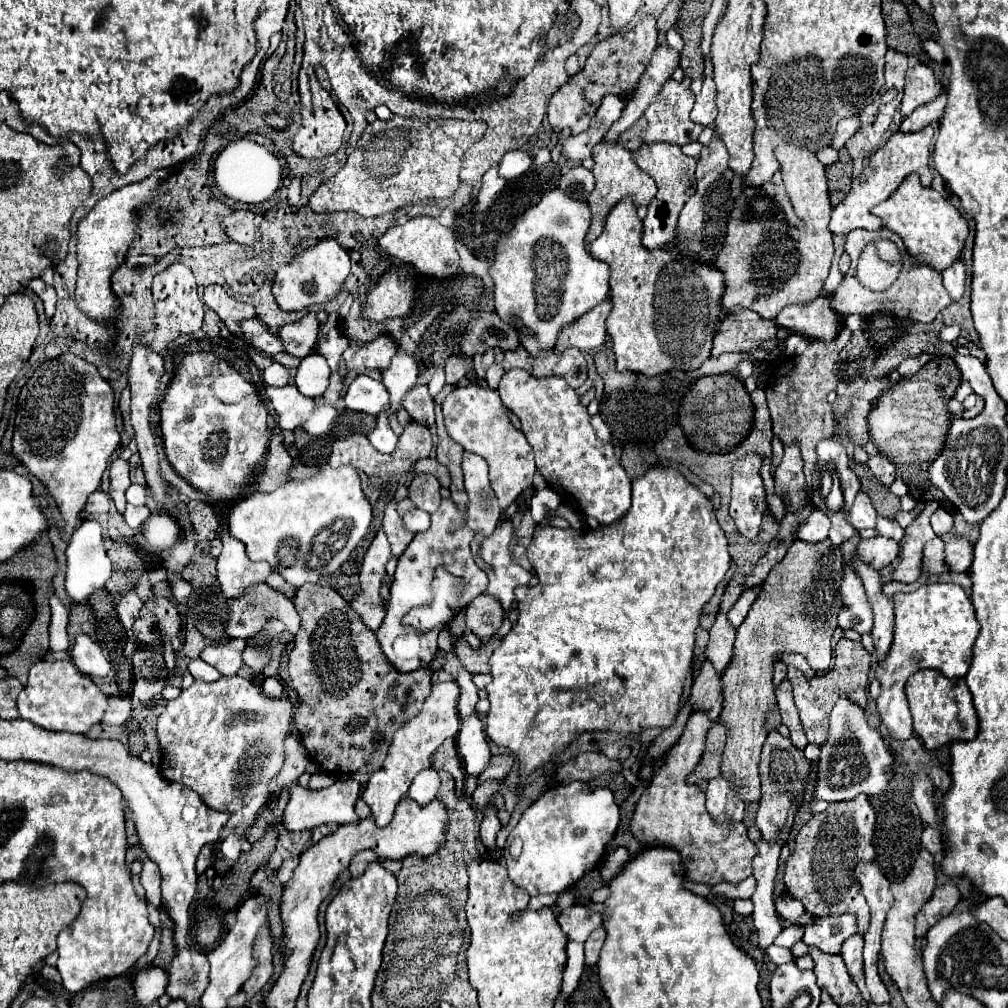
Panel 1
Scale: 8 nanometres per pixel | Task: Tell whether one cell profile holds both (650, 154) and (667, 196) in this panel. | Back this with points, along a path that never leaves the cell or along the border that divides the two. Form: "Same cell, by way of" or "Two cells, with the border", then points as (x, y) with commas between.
Same cell, by way of (669, 170)

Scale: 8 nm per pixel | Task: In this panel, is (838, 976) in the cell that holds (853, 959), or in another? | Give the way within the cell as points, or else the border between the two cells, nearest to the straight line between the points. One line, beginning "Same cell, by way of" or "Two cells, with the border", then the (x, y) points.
Two cells, with the border (840, 955), (846, 964), (849, 976), (860, 990), (863, 1002)

